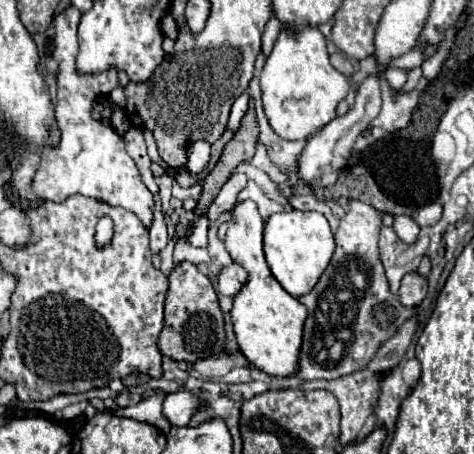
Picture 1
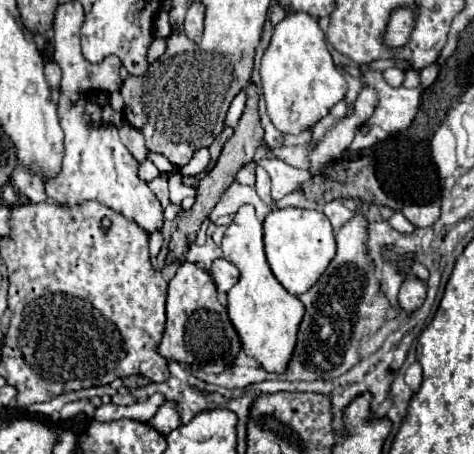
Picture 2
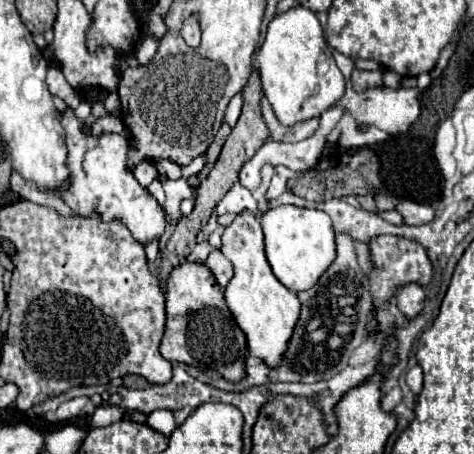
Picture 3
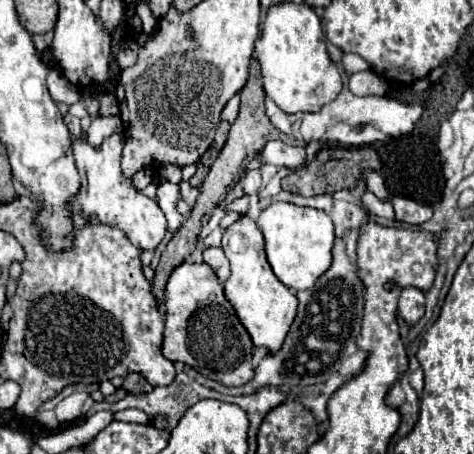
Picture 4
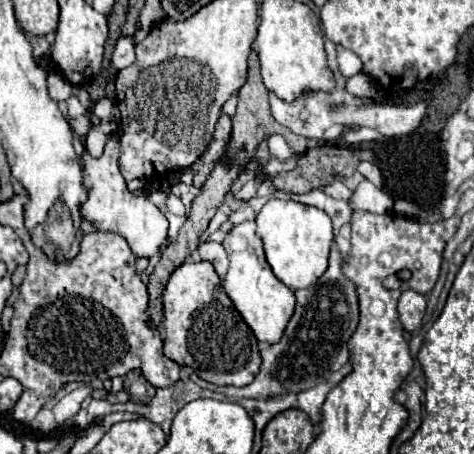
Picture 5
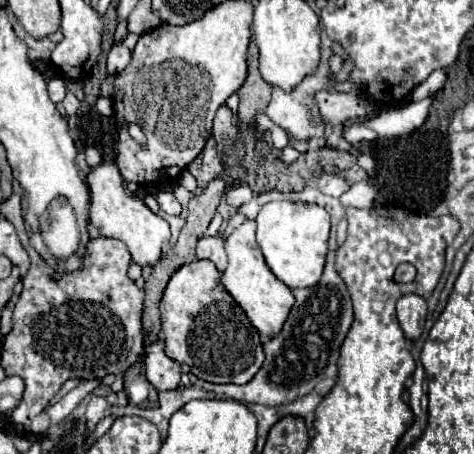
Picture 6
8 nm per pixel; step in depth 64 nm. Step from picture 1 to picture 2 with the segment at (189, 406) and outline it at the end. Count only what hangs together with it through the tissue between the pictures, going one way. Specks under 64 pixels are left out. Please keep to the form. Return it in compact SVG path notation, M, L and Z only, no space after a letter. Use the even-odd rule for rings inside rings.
M166 402L166 404L162 404L162 406L158 408L158 412L148 420L148 424L150 424L152 428L156 428L160 434L166 436L168 432L172 432L174 428L180 426L180 416L178 416L176 408L174 408L170 402Z

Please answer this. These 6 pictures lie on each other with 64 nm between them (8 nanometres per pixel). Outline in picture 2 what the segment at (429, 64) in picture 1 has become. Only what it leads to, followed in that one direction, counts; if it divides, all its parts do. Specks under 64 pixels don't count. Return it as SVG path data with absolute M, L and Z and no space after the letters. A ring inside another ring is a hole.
M432 64L432 66L428 66L428 68L424 68L424 70L420 72L420 84L422 84L424 88L428 88L428 86L436 80L436 76L438 76L438 66Z

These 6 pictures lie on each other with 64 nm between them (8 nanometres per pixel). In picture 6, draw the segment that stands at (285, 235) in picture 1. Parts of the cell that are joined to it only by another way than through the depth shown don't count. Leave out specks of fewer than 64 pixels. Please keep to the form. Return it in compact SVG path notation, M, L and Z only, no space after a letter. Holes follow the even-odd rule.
M290 200L268 202L260 210L256 224L258 224L256 240L260 244L268 268L278 280L282 280L292 290L316 286L320 282L328 252L326 242L330 232L330 216L324 208L316 204L290 202Z

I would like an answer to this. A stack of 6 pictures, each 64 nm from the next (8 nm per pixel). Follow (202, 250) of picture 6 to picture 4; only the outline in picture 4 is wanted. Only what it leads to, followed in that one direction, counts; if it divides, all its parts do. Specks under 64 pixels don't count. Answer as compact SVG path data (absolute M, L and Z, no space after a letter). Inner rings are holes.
M210 246L210 248L204 248L202 256L204 256L204 262L212 266L212 270L220 278L220 282L226 282L226 278L230 276L230 264L228 264L228 258L226 258L224 250Z

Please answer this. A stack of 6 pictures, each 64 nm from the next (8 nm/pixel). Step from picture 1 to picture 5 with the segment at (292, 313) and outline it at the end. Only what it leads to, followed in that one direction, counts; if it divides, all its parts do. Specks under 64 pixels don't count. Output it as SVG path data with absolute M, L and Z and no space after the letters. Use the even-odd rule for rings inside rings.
M242 222L234 226L226 234L222 244L230 258L230 268L222 280L226 294L230 296L236 310L242 314L242 318L246 320L246 324L252 328L252 332L260 342L268 342L268 344L278 342L284 334L288 320L294 314L296 298L294 292L288 286L284 286L268 266L262 250L262 240L256 236L256 224Z

